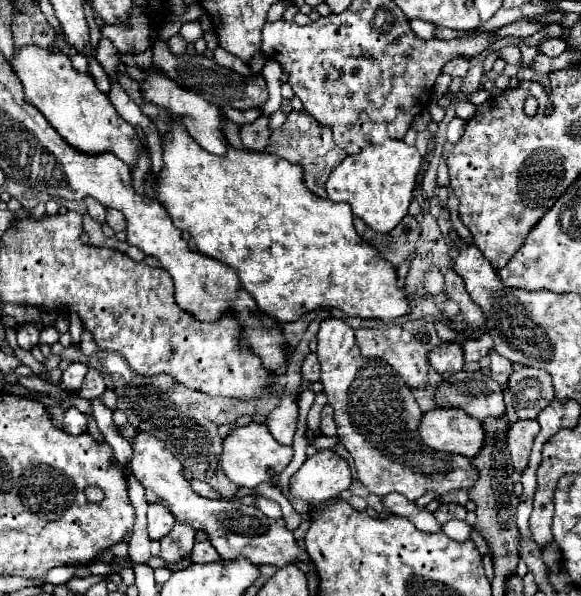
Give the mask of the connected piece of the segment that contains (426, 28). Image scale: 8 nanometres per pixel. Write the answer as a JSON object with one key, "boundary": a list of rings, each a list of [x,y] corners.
{"boundary":[[[410,20],[410,26],[412,26],[414,34],[422,40],[430,40],[436,30],[436,26],[432,26],[430,22],[424,22],[424,20]]]}

